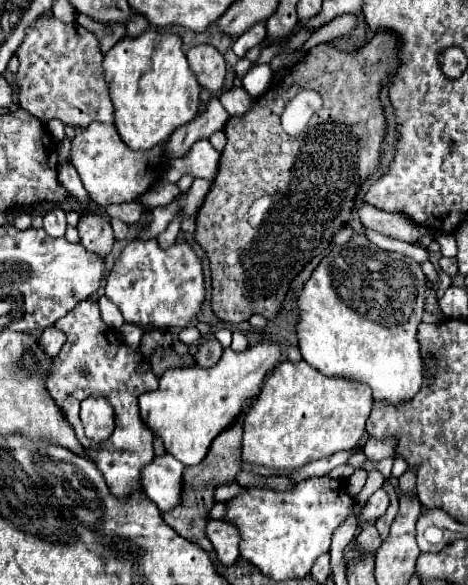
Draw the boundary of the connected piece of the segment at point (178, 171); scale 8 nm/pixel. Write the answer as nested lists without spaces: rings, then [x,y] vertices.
[[[203,139],[197,141],[187,155],[181,159],[171,159],[165,165],[167,173],[163,173],[163,179],[159,179],[159,183],[177,183],[183,175],[215,181],[215,173],[219,169],[219,151],[213,149],[209,139]]]

